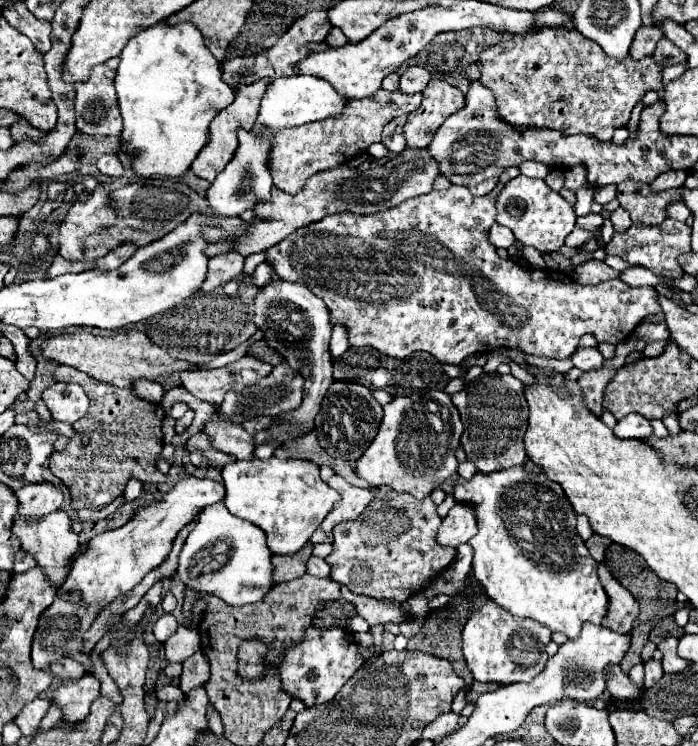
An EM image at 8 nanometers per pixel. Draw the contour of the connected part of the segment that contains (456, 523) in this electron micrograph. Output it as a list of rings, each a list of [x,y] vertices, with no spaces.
[[[454,505],[438,529],[436,543],[440,543],[442,547],[456,549],[458,545],[468,543],[470,537],[474,535],[476,535],[476,519],[472,519],[472,507]]]

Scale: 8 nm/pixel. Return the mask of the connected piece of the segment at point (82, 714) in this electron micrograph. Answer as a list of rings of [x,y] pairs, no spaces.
[[[84,675],[78,681],[62,681],[52,689],[52,701],[62,709],[62,719],[66,727],[80,725],[88,713],[90,705],[100,695],[100,681],[92,675]]]

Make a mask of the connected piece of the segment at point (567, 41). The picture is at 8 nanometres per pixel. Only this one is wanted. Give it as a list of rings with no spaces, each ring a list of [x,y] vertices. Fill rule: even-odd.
[[[544,27],[534,33],[514,35],[508,41],[486,47],[476,61],[480,65],[480,83],[494,93],[498,119],[508,123],[512,129],[520,127],[546,127],[560,131],[562,135],[592,135],[598,141],[612,141],[618,127],[626,127],[634,105],[648,91],[662,91],[662,67],[652,59],[630,59],[622,61],[604,55],[604,51],[584,39],[572,27]]]

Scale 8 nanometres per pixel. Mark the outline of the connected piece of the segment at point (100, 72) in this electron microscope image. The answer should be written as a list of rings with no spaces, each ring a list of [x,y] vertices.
[[[106,63],[92,67],[86,81],[76,83],[76,127],[88,135],[120,135],[120,109],[118,95],[114,91],[116,69],[110,69]]]

